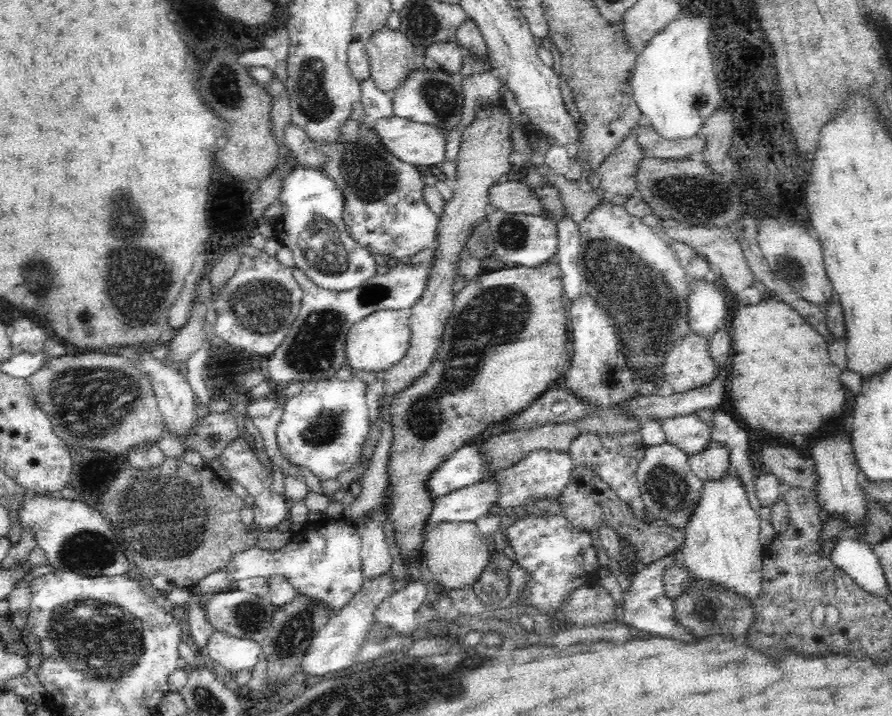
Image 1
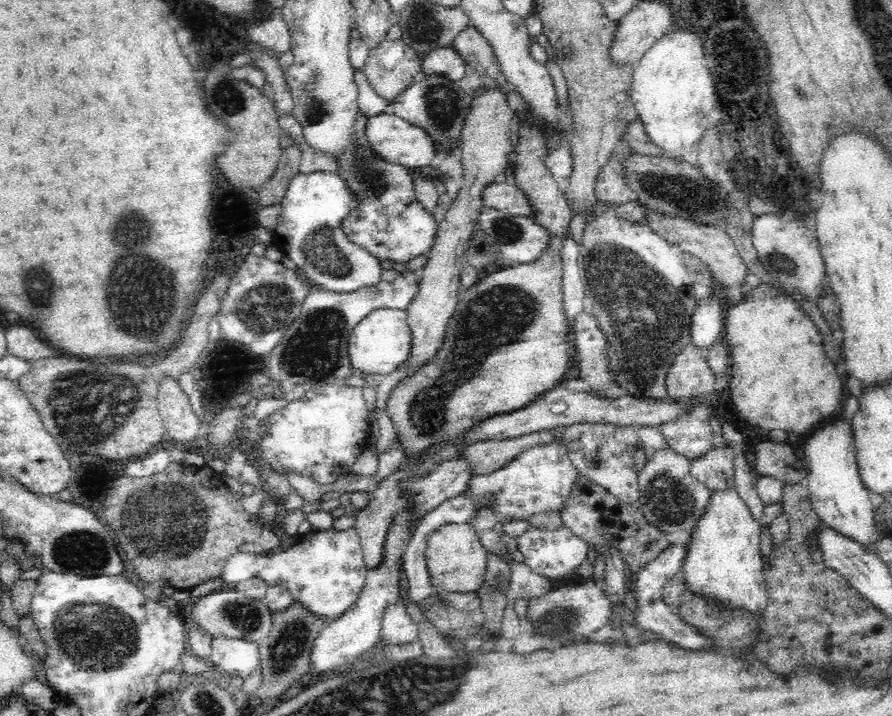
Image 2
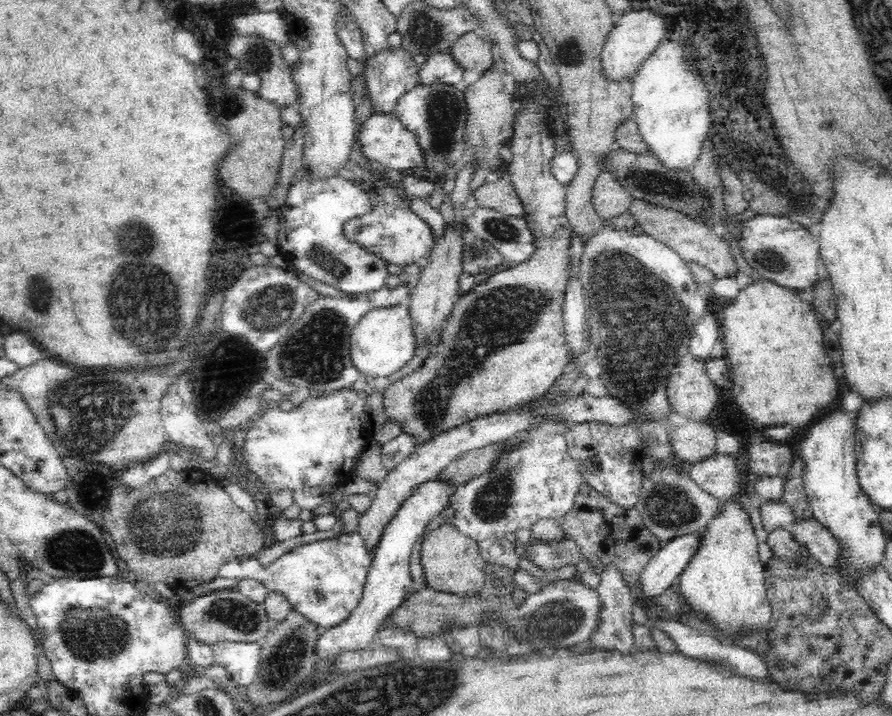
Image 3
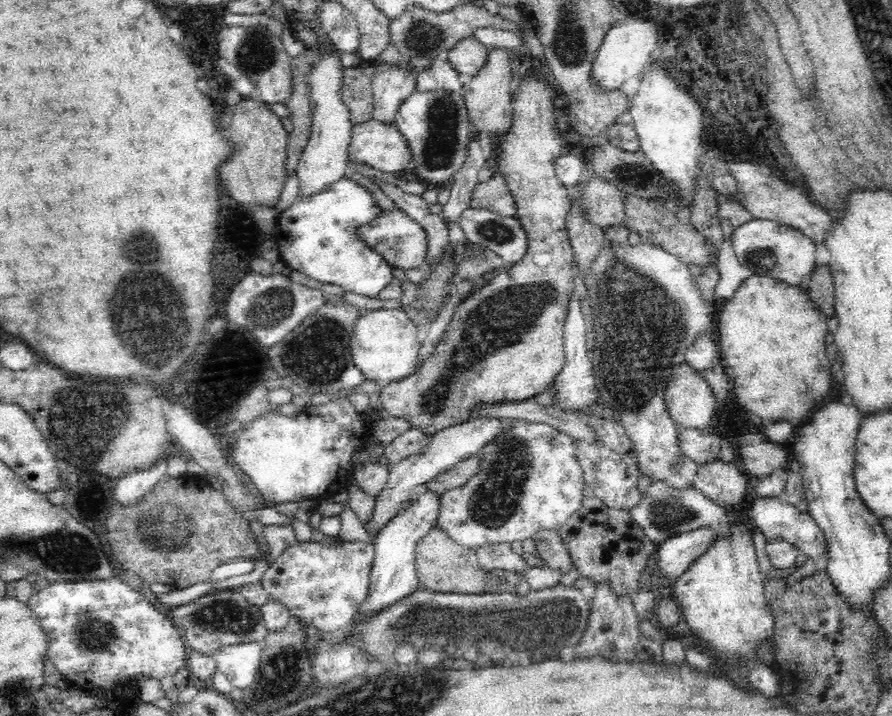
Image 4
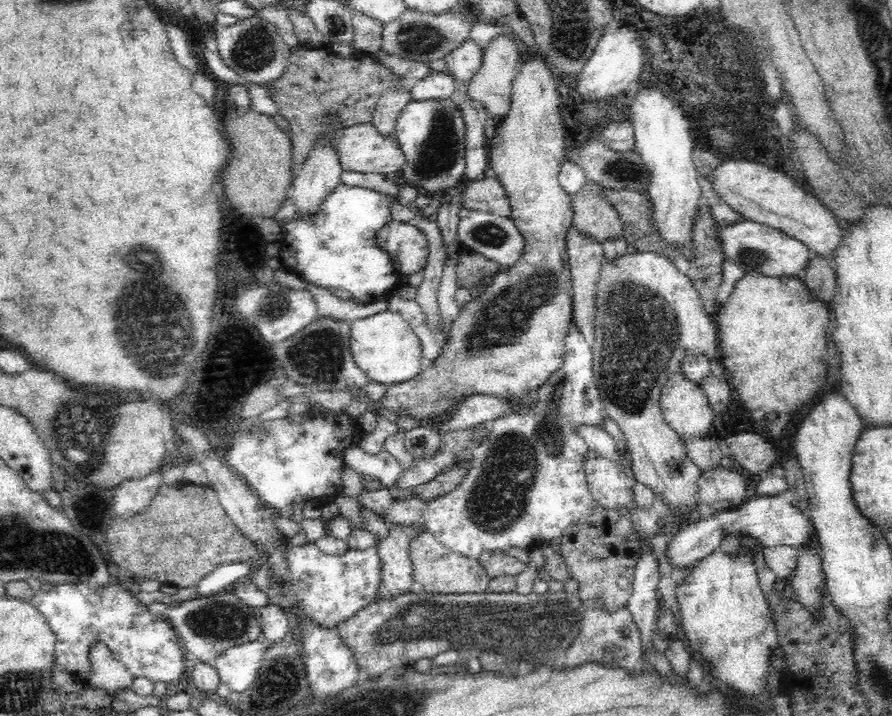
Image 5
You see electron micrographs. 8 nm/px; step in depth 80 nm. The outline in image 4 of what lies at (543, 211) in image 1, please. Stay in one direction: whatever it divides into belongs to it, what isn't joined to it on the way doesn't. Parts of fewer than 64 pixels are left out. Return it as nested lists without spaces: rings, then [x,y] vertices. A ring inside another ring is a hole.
[[[500,172],[474,187],[470,207],[485,208],[500,215],[513,217],[516,217],[516,212],[518,212],[514,195],[508,188],[504,175]]]

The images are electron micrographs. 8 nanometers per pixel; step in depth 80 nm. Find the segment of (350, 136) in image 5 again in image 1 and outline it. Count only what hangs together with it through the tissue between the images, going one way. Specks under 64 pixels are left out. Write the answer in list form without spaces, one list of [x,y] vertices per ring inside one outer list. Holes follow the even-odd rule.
[[[396,115],[392,118],[382,118],[374,122],[374,127],[384,141],[384,145],[398,157],[398,159],[413,165],[440,166],[446,156],[446,138],[448,131],[437,124],[421,123],[403,119]]]

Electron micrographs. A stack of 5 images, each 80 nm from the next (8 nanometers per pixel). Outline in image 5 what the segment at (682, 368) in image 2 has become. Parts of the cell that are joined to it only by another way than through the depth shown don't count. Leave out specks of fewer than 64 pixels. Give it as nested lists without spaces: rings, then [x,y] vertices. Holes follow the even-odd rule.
[[[678,370],[668,377],[660,396],[660,407],[662,407],[664,419],[667,420],[670,427],[684,438],[706,436],[714,422],[715,412],[708,401],[708,395],[706,395],[702,383],[696,383],[688,378],[682,370]]]

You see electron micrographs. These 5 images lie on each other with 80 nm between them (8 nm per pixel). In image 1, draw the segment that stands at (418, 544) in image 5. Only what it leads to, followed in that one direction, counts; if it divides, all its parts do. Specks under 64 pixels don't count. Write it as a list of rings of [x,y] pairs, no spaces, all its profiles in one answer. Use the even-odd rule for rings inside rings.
[[[447,521],[434,523],[425,534],[422,562],[429,575],[429,580],[435,584],[451,589],[467,589],[476,582],[489,561],[490,548],[488,536],[484,535],[476,521]]]

